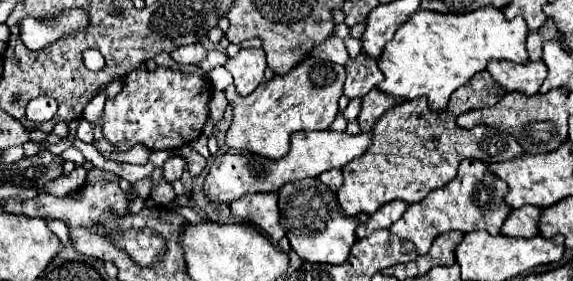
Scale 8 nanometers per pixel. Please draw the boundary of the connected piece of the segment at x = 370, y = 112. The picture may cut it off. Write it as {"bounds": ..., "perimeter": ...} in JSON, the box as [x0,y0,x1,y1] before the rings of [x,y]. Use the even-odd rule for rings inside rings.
{"bounds":[356,89,402,131],"perimeter":[[[372,89],[370,93],[366,93],[362,97],[362,109],[356,119],[360,125],[360,131],[370,131],[380,115],[384,115],[388,109],[392,109],[400,103],[402,103],[402,99],[396,99],[392,95],[384,95],[378,89]]]}

